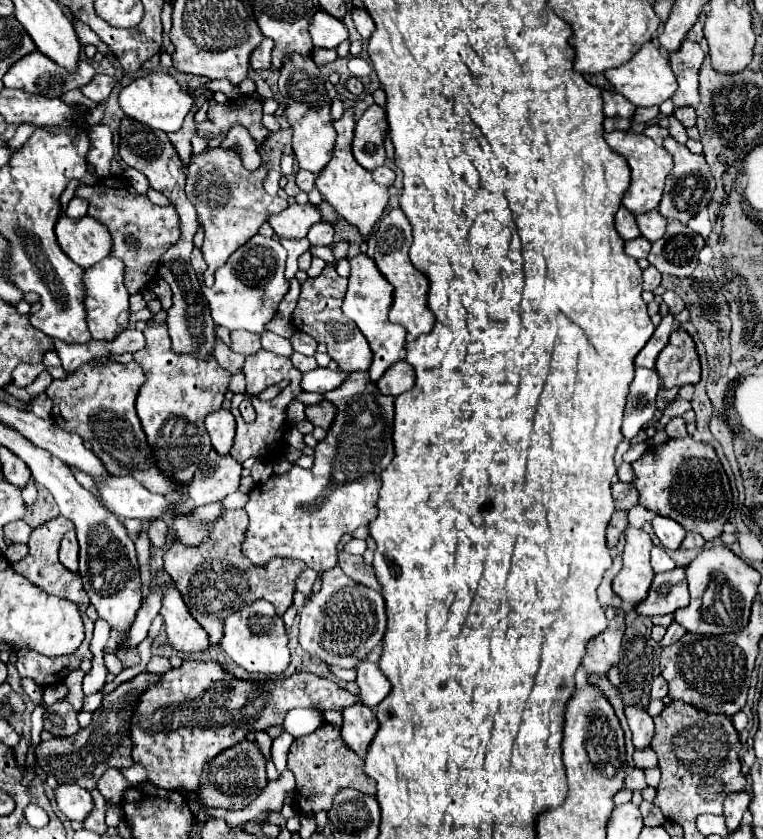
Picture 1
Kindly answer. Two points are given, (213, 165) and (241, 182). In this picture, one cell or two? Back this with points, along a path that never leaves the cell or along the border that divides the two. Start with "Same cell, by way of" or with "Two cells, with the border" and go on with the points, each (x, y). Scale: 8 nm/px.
Same cell, by way of (228, 173)

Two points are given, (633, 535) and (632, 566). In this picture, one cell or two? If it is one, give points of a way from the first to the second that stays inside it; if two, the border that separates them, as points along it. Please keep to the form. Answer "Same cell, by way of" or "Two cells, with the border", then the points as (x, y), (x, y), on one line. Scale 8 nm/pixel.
Same cell, by way of (636, 551)

